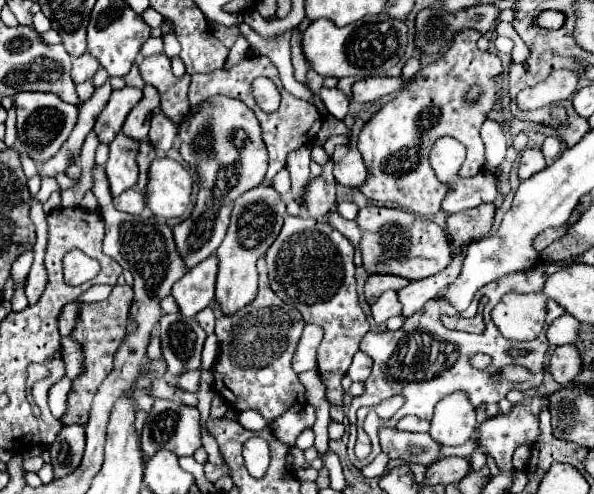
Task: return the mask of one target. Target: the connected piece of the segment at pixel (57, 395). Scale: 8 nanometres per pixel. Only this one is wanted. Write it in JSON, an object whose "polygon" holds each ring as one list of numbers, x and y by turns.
{"polygon":[[64,378,58,382,58,388,48,392,48,404,56,418,62,418,66,414,66,392,70,392,70,378]]}

